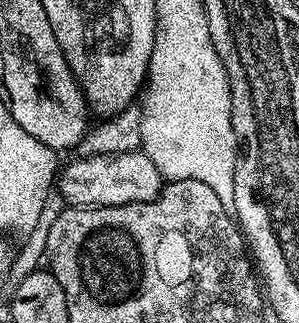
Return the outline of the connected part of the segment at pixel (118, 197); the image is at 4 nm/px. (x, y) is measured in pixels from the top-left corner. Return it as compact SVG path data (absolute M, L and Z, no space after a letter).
M141 151L133 153L106 153L103 157L79 157L62 166L57 177L57 193L71 207L98 207L101 205L128 205L145 203L159 196L165 184L153 159Z

